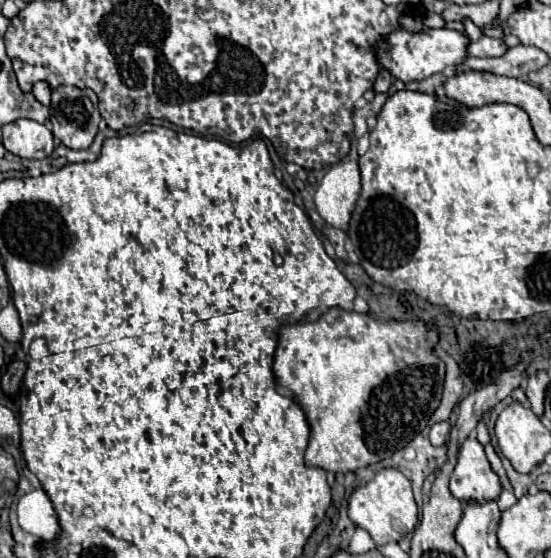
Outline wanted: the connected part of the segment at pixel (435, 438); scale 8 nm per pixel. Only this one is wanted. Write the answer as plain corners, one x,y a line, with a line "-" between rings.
440,421
440,423
434,423
430,427
430,443
432,445
444,445
446,439
448,439
448,433
450,433
450,423
448,421

